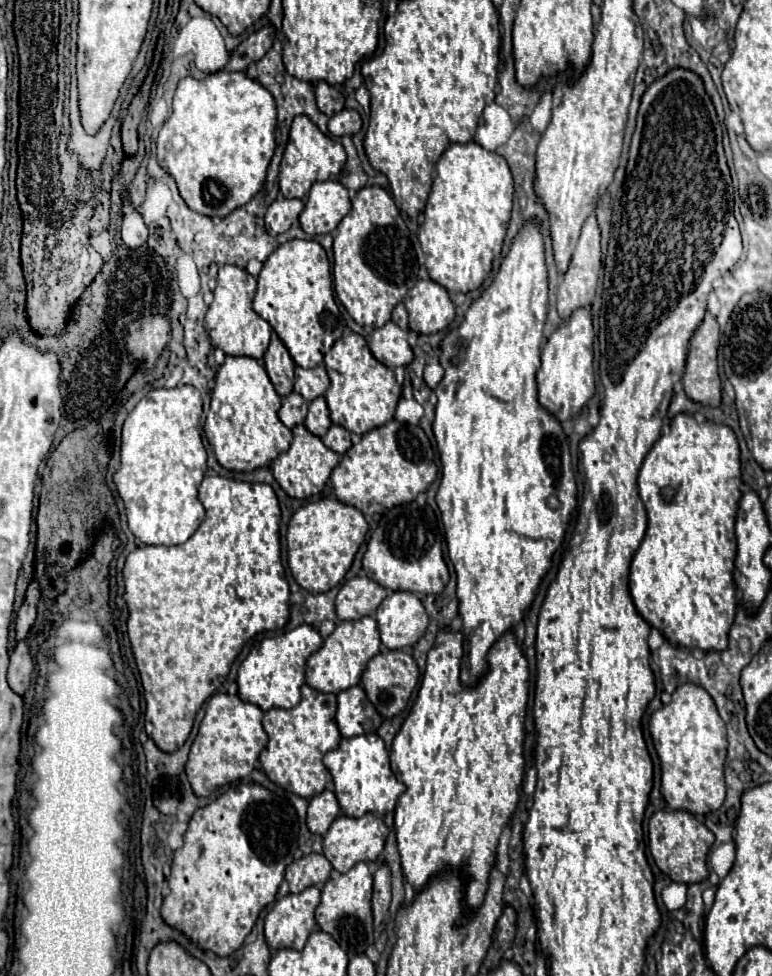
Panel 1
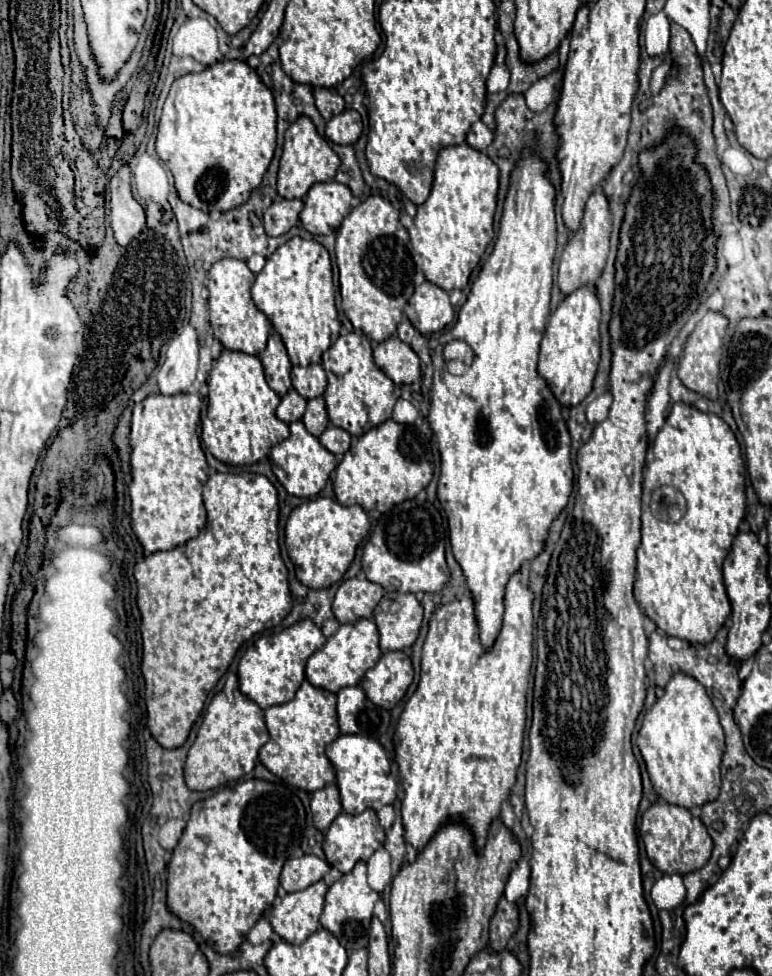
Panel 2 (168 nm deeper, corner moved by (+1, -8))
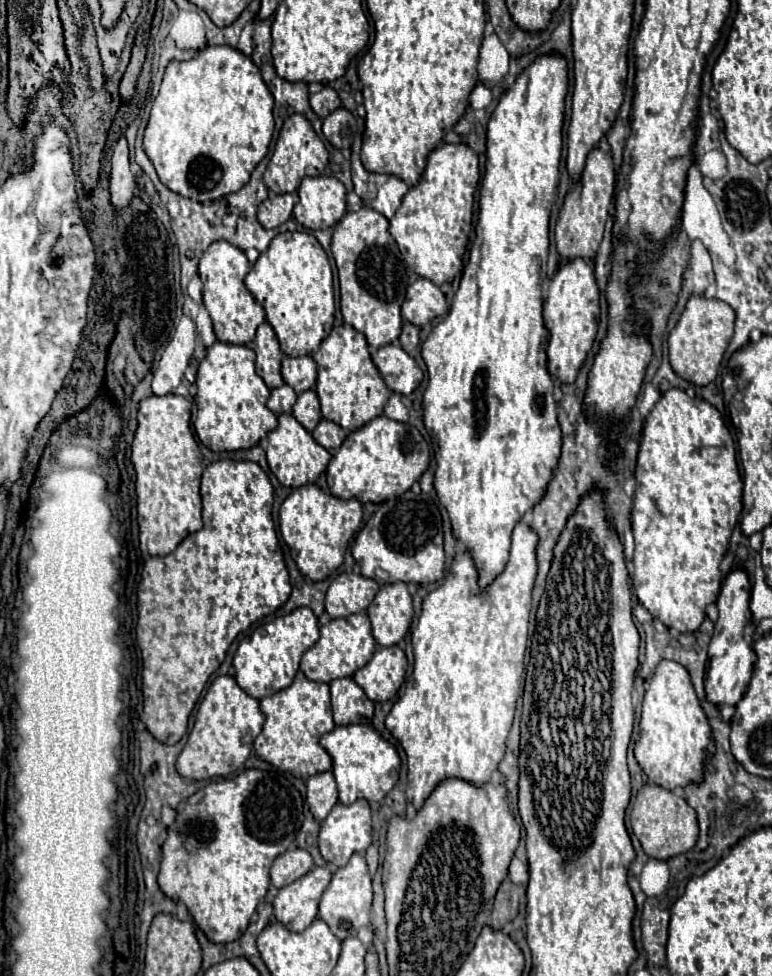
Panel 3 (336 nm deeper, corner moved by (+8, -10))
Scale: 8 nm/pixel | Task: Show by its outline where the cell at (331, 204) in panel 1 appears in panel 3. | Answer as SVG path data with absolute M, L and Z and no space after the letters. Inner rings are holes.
M332 176L304 178L298 198L294 220L308 230L326 230L346 212L346 188Z

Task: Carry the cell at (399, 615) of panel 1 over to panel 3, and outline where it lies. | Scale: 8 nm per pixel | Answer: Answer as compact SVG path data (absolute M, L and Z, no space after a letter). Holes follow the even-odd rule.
M404 582L386 584L368 608L372 634L378 646L394 646L406 638L414 616L412 598Z

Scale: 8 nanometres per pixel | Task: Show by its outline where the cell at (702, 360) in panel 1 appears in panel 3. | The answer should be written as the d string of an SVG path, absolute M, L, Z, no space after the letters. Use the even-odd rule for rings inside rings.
M692 296L686 304L682 318L678 320L678 326L670 332L668 338L672 370L694 386L710 384L718 374L718 366L722 362L732 332L734 332L734 310L728 304L720 300L708 300L704 296Z

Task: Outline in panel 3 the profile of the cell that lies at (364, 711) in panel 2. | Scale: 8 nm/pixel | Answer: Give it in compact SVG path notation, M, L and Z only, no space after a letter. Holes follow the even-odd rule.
M338 678L330 682L334 722L366 722L372 724L374 704L366 698L364 690L352 678Z

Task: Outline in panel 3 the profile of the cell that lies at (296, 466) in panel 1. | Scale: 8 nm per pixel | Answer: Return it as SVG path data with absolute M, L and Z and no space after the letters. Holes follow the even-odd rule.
M280 414L278 428L268 434L266 458L278 482L294 488L294 486L302 486L302 482L314 482L328 468L330 452L324 450L320 444L316 444L312 434L292 414Z

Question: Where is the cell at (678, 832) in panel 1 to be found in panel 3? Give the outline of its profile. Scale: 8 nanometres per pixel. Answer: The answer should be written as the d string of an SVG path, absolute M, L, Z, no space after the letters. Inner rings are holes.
M646 784L640 790L634 808L630 812L630 824L636 838L640 840L642 850L650 858L658 860L670 860L678 854L686 854L686 850L694 848L694 842L698 840L698 818L694 810L690 810L684 798L656 784Z

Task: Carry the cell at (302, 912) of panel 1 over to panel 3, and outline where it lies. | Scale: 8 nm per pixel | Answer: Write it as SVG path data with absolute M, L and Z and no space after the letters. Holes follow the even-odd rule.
M314 866L306 876L280 888L278 896L272 902L274 918L282 922L288 930L306 930L306 926L310 926L310 922L316 920L318 902L330 878L332 876L328 868Z

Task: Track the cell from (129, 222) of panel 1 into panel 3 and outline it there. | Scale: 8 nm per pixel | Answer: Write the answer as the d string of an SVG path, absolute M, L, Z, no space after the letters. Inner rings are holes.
M122 136L114 148L112 170L110 170L110 202L114 210L126 208L134 198L134 190L136 190L136 180L130 170L128 146Z

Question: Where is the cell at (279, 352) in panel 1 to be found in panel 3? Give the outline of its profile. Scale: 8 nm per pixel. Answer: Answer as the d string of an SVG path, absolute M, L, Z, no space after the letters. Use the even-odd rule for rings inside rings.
M268 322L260 324L254 338L254 352L256 352L256 374L266 382L268 388L278 388L284 384L280 374L280 362L284 358L278 338Z

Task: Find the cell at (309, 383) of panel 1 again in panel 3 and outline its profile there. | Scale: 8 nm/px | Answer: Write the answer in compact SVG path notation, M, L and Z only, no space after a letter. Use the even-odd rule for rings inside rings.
M310 356L282 360L282 378L288 386L294 388L296 394L312 390L316 386L316 364Z

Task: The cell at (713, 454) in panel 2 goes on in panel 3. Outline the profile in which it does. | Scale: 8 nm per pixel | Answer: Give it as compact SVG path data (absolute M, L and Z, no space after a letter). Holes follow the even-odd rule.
M672 388L668 392L662 394L662 398L658 400L656 408L650 412L644 430L642 430L642 442L640 442L640 452L638 452L638 462L636 462L636 494L634 494L634 510L632 510L632 532L634 532L634 590L636 596L640 600L640 604L652 614L654 620L662 622L666 628L674 628L678 632L694 632L698 630L698 626L704 622L706 618L706 606L716 602L716 596L720 592L720 584L722 584L722 572L720 572L720 562L728 550L728 542L732 536L732 526L736 526L738 518L742 512L742 478L738 472L738 464L736 464L736 448L734 448L734 440L728 432L728 428L724 426L720 412L710 406L708 402L700 400L700 398L690 398L684 390Z

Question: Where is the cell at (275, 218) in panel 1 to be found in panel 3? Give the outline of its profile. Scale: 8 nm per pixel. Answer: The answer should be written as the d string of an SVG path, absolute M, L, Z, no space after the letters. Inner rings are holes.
M280 194L280 196L272 196L272 198L264 200L258 206L258 222L266 230L278 228L284 222L288 222L290 216L292 216L292 208L296 204L296 198L294 196L296 194Z

